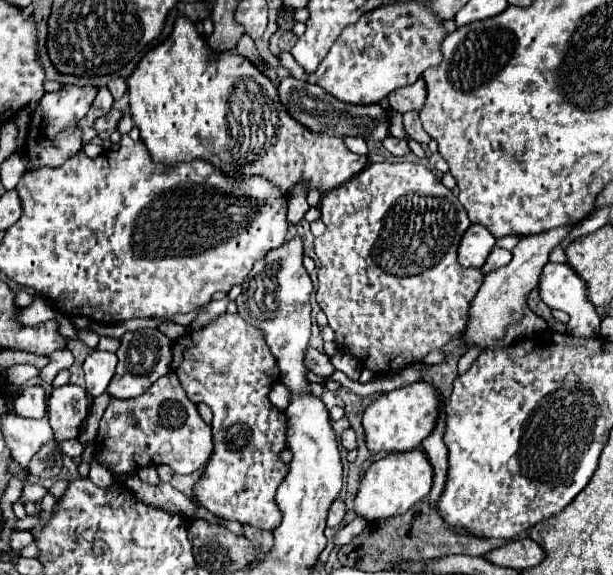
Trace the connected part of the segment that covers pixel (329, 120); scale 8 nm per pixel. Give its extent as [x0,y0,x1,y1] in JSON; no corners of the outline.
[277,76,391,142]

